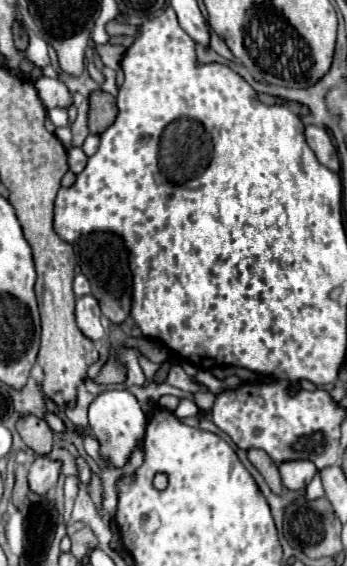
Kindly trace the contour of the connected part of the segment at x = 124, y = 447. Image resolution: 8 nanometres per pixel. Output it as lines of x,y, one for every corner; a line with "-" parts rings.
111,389
111,391
99,393
91,401
89,425
91,425
93,437
101,445
103,459
107,459
111,465
125,465
131,451
135,449
137,441
143,439
147,417
145,417
145,413
143,413
143,409
141,409
141,405
133,393
129,393
127,389

